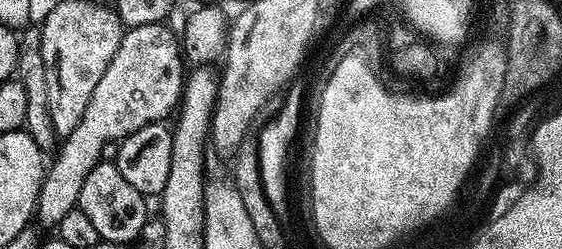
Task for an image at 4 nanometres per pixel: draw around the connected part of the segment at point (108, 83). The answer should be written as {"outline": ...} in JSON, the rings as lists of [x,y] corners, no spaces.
{"outline":[[[166,23],[146,24],[136,28],[127,28],[121,38],[121,46],[117,46],[117,54],[105,66],[105,74],[101,74],[101,82],[97,82],[93,89],[93,98],[89,98],[89,106],[85,106],[85,114],[81,114],[81,122],[73,126],[73,130],[58,145],[55,161],[50,161],[46,169],[43,185],[39,191],[39,203],[37,205],[37,216],[45,224],[58,226],[61,218],[69,214],[79,202],[79,191],[89,178],[89,170],[100,164],[101,146],[105,142],[114,140],[122,142],[129,134],[141,130],[141,126],[158,124],[166,121],[178,109],[179,101],[183,94],[183,82],[185,79],[185,53],[181,47],[180,37],[171,28],[166,28]]]}

